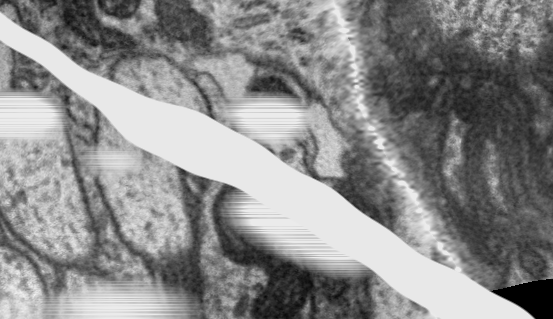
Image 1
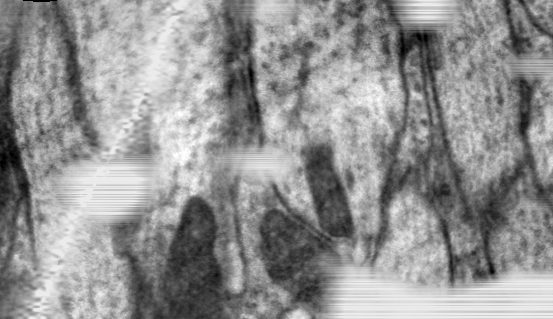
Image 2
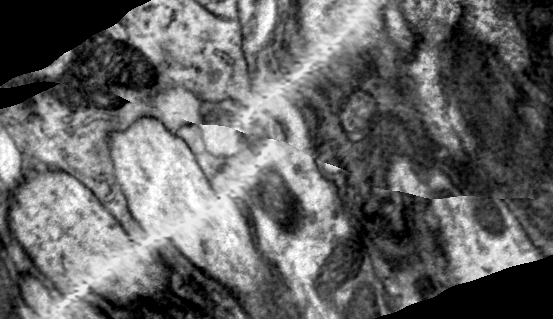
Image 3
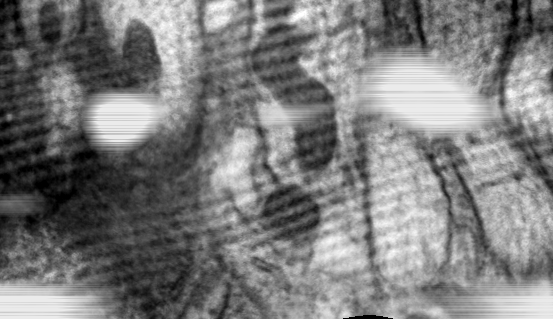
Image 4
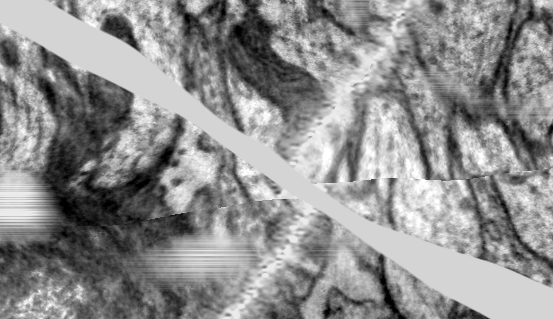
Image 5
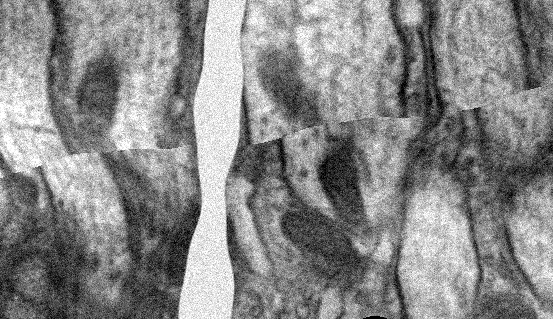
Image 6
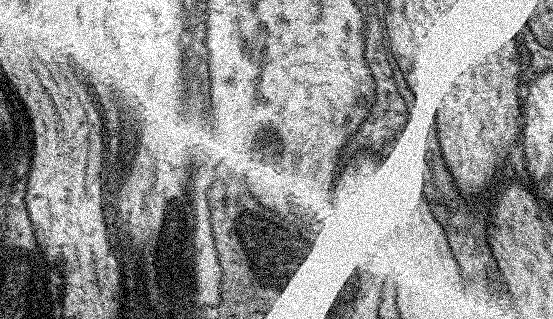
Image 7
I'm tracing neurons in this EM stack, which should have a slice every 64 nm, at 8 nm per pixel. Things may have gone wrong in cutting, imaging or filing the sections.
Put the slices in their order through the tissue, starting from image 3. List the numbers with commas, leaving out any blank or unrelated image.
3, 1, 4, 5, 6, 7, 2

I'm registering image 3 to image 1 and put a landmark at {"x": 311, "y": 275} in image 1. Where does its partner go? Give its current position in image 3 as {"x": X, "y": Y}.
{"x": 367, "y": 231}

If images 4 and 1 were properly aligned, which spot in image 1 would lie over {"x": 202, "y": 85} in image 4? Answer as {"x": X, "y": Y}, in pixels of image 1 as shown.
{"x": 380, "y": 214}

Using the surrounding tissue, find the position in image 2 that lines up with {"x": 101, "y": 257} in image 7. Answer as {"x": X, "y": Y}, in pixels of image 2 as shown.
{"x": 114, "y": 256}

